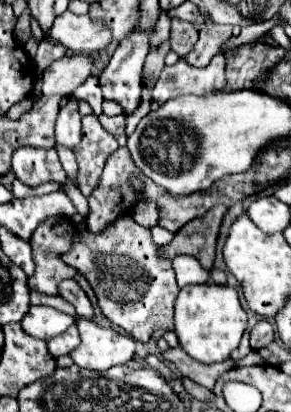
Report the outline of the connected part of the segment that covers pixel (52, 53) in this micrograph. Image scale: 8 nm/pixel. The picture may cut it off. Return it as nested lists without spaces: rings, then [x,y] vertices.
[[[56,41],[40,43],[38,53],[34,57],[34,65],[36,65],[36,69],[46,69],[52,61],[64,57],[64,53],[66,53],[66,49],[62,49],[62,45],[58,45]]]

